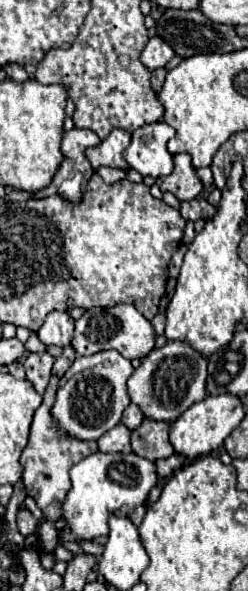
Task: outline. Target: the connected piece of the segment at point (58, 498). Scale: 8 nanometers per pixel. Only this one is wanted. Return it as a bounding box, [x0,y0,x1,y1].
[22,377,98,553]

